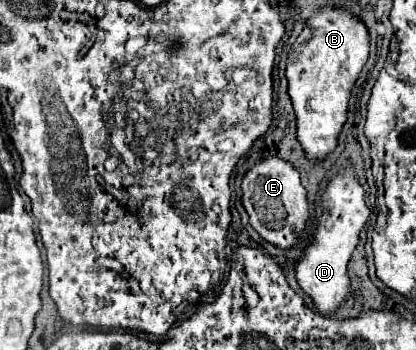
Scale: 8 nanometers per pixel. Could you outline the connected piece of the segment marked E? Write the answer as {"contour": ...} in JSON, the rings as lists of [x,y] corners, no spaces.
{"contour":[[[280,156],[260,158],[242,178],[242,206],[250,216],[252,228],[270,244],[278,248],[292,248],[296,244],[296,234],[304,230],[308,218],[306,190],[300,184],[298,170]]]}

